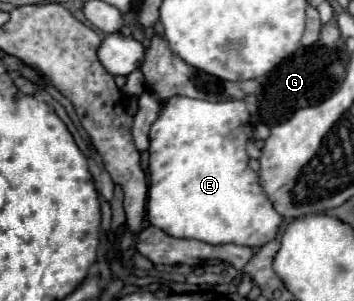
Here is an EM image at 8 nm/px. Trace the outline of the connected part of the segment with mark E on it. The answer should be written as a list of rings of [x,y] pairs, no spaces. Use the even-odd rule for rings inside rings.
[[[173,97],[169,99],[163,109],[159,119],[153,123],[151,127],[151,145],[149,145],[149,203],[147,203],[147,217],[151,221],[151,225],[163,229],[165,233],[169,233],[171,237],[187,237],[187,239],[199,239],[211,245],[221,245],[221,243],[237,243],[237,245],[251,245],[251,247],[263,247],[267,241],[275,239],[283,217],[273,209],[271,201],[267,199],[267,195],[263,193],[259,179],[255,175],[255,171],[249,169],[249,155],[245,153],[245,145],[251,141],[253,135],[253,123],[251,123],[251,115],[245,107],[243,101],[201,101],[201,99],[191,99],[191,97]]]

